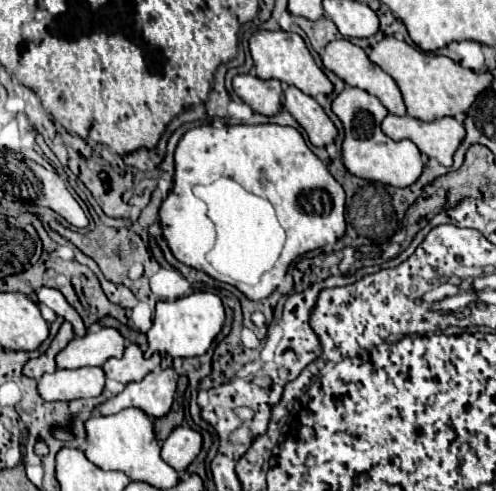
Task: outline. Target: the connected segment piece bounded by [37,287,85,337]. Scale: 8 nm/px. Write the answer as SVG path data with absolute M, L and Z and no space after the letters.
M43 287L43 289L39 289L37 297L39 297L39 303L45 303L45 305L51 307L57 315L61 315L63 319L67 319L67 321L73 325L75 335L79 335L79 337L85 335L83 319L81 319L81 317L77 315L77 311L67 303L67 299L63 297L61 291L57 291L57 289L49 289L49 287Z

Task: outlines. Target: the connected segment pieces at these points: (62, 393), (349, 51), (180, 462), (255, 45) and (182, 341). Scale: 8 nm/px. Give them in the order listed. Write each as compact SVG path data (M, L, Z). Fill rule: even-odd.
M101 367L57 369L55 373L43 375L39 379L37 391L45 401L73 401L101 395L103 385L105 373Z
M335 39L333 43L329 43L329 47L325 47L325 53L321 55L321 61L323 61L325 69L333 71L347 85L365 89L367 93L379 97L379 101L387 107L389 113L393 113L393 115L405 115L405 103L403 103L401 91L399 91L397 83L393 81L393 77L389 77L381 67L377 67L373 61L369 61L367 53L361 47L353 45L349 39Z
M187 425L171 431L161 449L161 459L169 463L175 471L183 471L201 451L201 435Z
M259 29L249 39L249 51L251 51L253 63L255 63L257 77L261 77L261 79L279 79L283 83L295 85L297 89L305 91L311 97L315 97L319 93L329 95L333 91L333 83L317 67L313 55L309 53L309 49L305 45L305 41L297 33L289 33L289 31L281 31L281 29L279 31Z
M193 293L177 301L159 301L153 317L153 327L147 331L149 351L167 353L171 357L197 357L203 355L225 321L223 303L213 293Z

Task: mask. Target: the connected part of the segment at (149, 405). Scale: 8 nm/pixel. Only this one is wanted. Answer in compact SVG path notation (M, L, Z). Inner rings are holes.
M157 367L143 381L125 385L125 389L119 395L101 403L97 407L97 411L101 415L113 415L113 413L119 413L121 409L137 407L137 409L145 411L151 419L163 417L169 413L169 409L173 405L177 377L179 375L171 367L167 367L167 369Z

